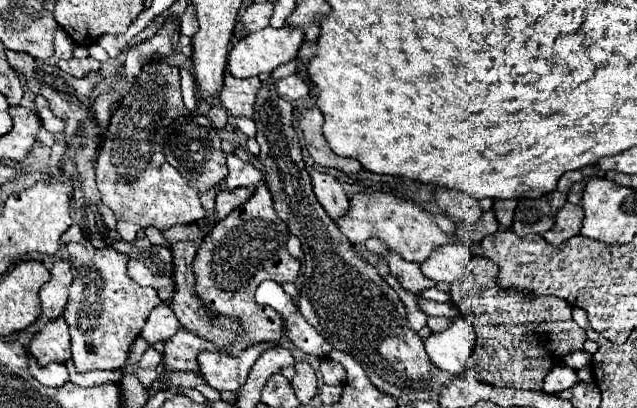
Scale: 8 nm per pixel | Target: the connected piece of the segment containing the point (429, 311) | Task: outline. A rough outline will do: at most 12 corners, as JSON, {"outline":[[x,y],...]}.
{"outline":[[419,296],[419,306],[427,316],[453,318],[459,310],[453,304],[439,304]]}

